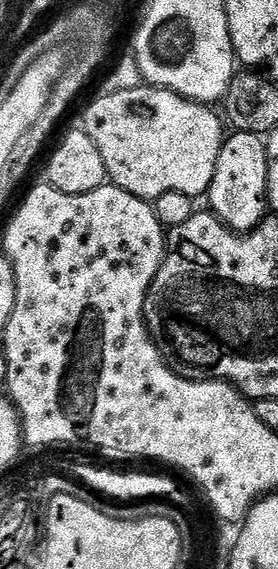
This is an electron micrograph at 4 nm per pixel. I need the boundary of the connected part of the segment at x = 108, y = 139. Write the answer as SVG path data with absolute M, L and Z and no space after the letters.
M141 86L134 90L100 94L97 100L90 101L84 108L82 130L90 134L94 146L98 146L98 154L102 154L102 162L106 162L108 180L122 190L149 202L155 202L162 194L170 194L170 190L200 198L207 193L214 178L218 154L226 139L225 121L219 111L212 111L216 110L165 88Z

